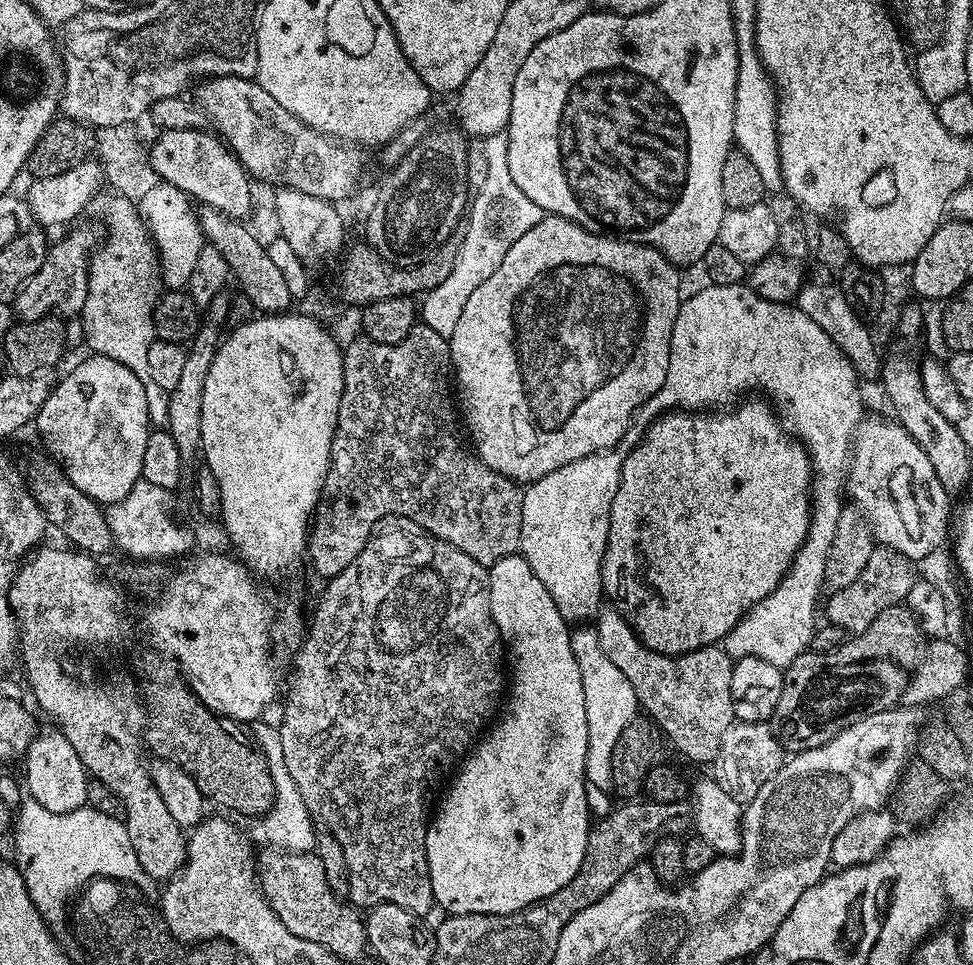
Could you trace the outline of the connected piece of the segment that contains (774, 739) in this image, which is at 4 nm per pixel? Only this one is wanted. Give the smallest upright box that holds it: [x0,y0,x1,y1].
[710,722,786,806]

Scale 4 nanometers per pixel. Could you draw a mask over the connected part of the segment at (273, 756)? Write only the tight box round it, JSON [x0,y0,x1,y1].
[255,722,318,852]

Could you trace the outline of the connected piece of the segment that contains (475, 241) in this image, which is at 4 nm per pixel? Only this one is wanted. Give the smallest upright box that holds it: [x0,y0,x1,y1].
[418,131,545,341]

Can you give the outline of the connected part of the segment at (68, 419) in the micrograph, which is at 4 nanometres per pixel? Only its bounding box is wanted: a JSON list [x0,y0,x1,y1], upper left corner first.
[34,357,150,506]

